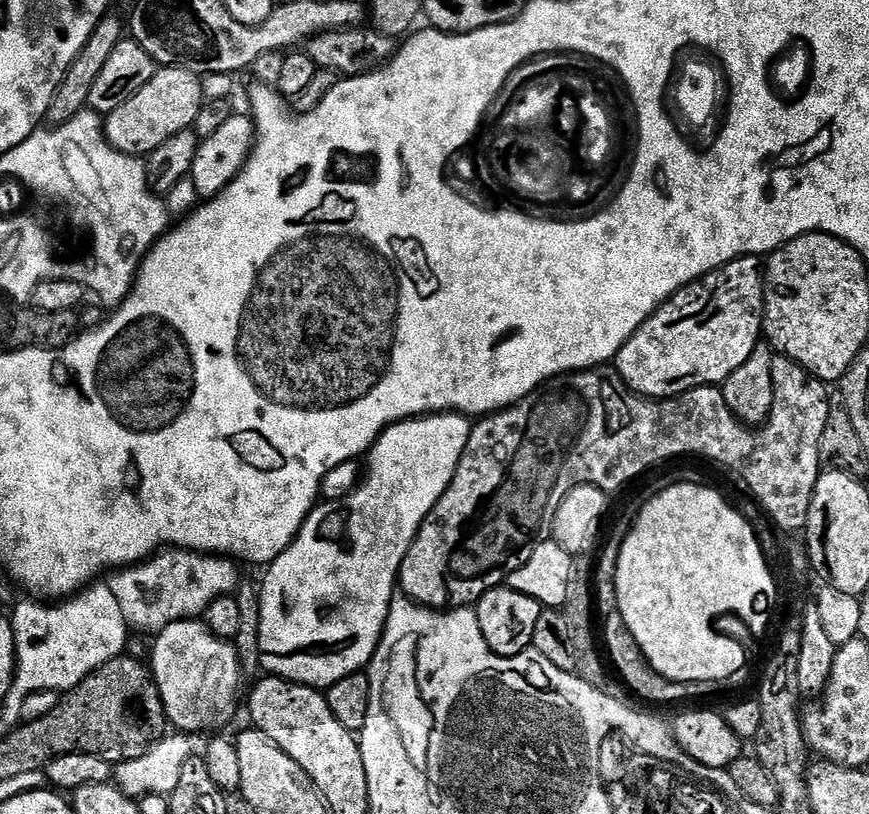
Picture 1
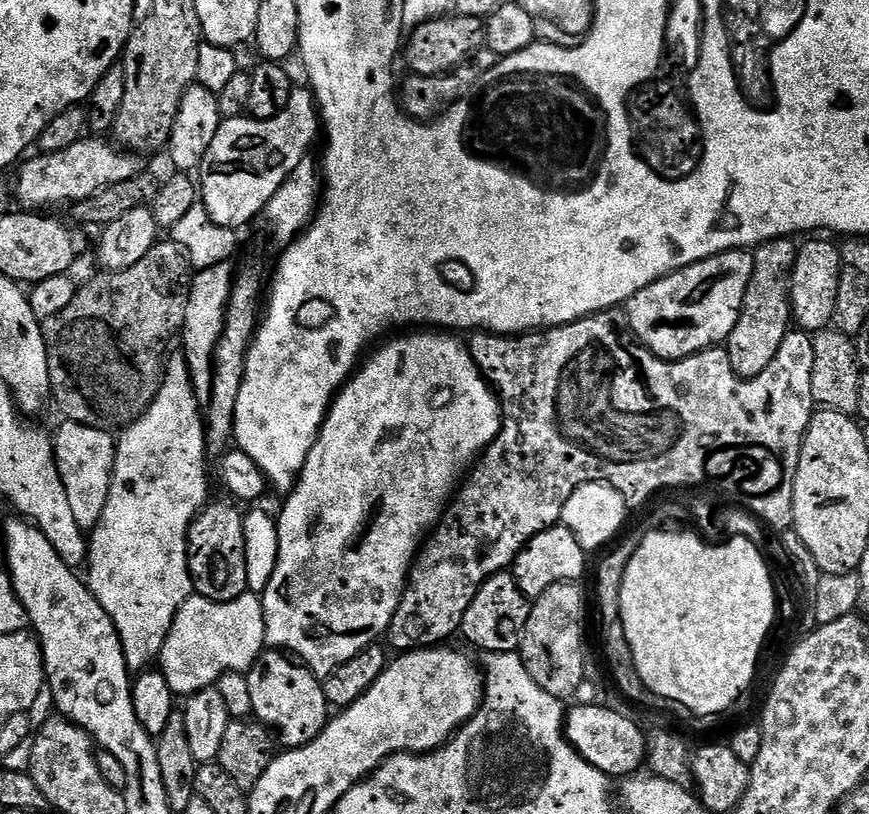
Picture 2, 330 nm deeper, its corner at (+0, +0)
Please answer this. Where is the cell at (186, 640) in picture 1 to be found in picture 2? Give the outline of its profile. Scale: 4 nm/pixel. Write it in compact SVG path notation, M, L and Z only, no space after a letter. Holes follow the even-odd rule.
M244 593L230 603L216 603L204 596L194 594L179 608L171 632L160 651L158 665L160 664L160 673L173 695L187 698L203 689L213 687L227 673L247 673L265 651L266 643L264 605L257 593Z

